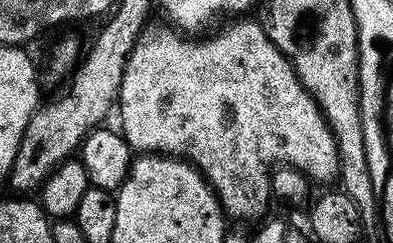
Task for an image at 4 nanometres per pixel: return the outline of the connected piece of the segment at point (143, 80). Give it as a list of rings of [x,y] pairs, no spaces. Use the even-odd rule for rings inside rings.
[[[249,16],[230,22],[233,23],[230,26],[223,27],[218,34],[210,33],[208,36],[201,36],[196,40],[187,40],[184,33],[178,32],[168,25],[165,25],[166,27],[153,26],[153,24],[146,25],[138,37],[137,43],[134,44],[129,59],[126,60],[126,68],[123,72],[119,95],[119,114],[121,110],[121,126],[119,125],[119,130],[120,133],[124,134],[129,147],[138,155],[164,154],[170,158],[180,158],[195,167],[204,176],[206,182],[209,183],[209,187],[216,194],[218,202],[221,203],[222,211],[230,219],[257,218],[256,220],[261,220],[266,217],[265,209],[268,208],[269,202],[271,203],[270,168],[294,166],[296,170],[300,170],[306,178],[314,183],[334,181],[338,177],[340,168],[340,152],[337,151],[336,136],[333,135],[332,128],[326,122],[316,100],[297,79],[296,70],[287,56],[268,39],[262,23],[257,20],[252,22]]]

